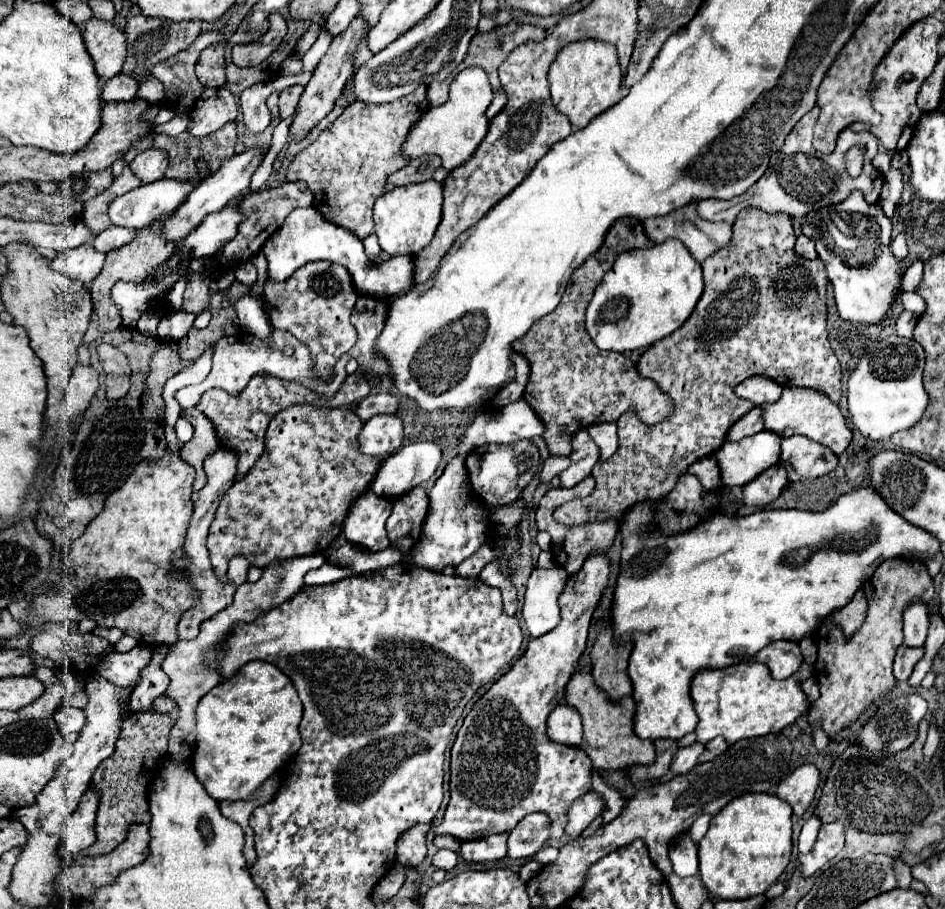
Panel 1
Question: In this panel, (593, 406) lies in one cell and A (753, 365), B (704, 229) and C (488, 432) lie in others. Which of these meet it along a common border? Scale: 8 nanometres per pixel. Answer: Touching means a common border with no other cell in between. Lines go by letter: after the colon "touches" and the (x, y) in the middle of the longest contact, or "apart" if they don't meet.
A: touches (660, 389)
B: touches (646, 233)
C: touches (536, 414)

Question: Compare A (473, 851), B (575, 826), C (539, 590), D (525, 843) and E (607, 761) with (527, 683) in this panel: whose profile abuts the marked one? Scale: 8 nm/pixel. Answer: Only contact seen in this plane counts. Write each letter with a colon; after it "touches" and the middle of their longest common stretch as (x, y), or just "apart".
A: touches (485, 836)
B: touches (569, 808)
C: touches (559, 610)
D: touches (531, 813)
E: touches (588, 756)

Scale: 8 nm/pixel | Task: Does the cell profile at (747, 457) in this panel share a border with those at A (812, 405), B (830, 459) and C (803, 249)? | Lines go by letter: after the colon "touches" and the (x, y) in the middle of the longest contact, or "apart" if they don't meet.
A: touches (773, 432)
B: touches (780, 450)
C: apart

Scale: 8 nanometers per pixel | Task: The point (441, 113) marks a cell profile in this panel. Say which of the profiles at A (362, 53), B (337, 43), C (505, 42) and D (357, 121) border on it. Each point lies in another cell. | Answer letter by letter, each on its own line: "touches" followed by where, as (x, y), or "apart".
A: apart
B: apart
C: touches (490, 85)
D: touches (409, 132)

